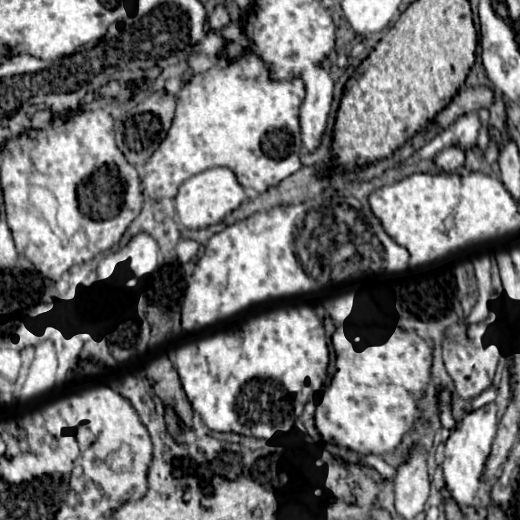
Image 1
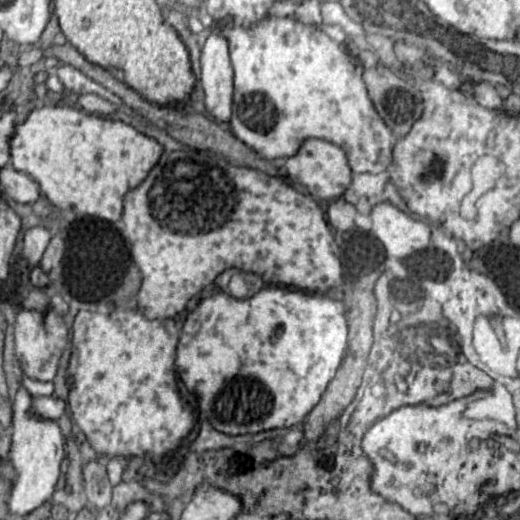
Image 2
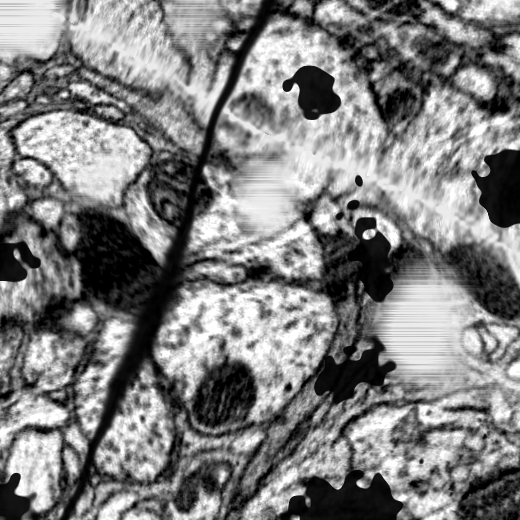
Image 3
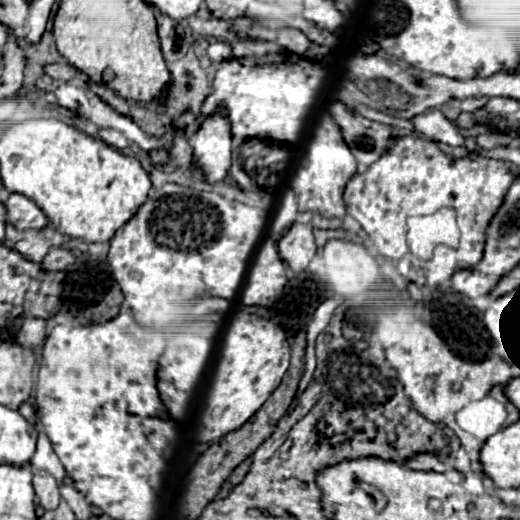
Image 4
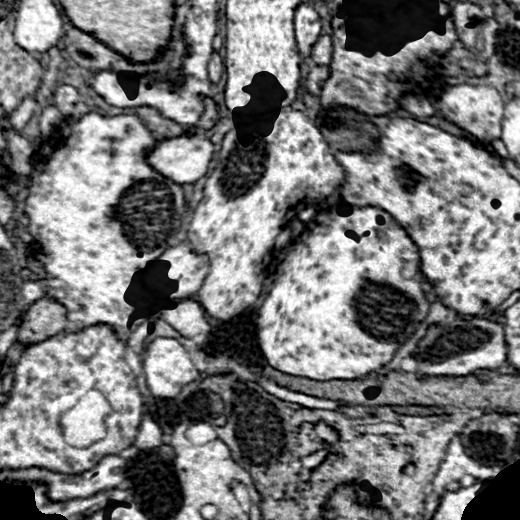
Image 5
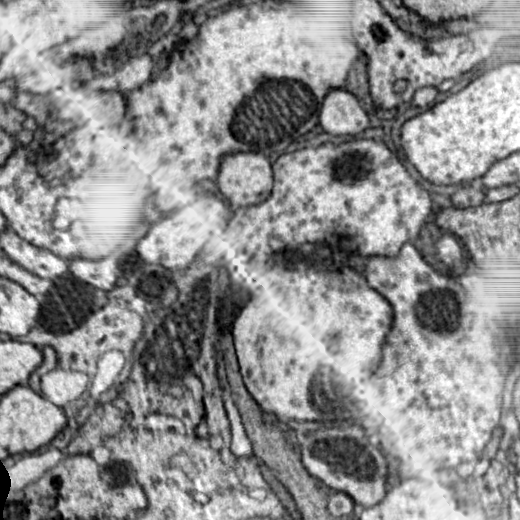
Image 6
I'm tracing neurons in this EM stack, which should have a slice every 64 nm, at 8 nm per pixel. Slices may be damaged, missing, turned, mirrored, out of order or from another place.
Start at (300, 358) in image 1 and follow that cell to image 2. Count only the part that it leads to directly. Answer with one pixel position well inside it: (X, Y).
(262, 363)

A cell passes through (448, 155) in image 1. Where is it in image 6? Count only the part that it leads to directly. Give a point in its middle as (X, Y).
(423, 97)

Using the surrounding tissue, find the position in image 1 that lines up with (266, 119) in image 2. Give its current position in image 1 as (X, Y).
(266, 155)

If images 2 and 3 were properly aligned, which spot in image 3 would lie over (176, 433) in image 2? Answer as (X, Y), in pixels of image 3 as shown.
(158, 431)

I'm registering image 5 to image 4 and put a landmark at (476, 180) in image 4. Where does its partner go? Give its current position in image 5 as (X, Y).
(14, 426)

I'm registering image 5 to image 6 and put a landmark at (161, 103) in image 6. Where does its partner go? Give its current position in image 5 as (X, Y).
(72, 288)

